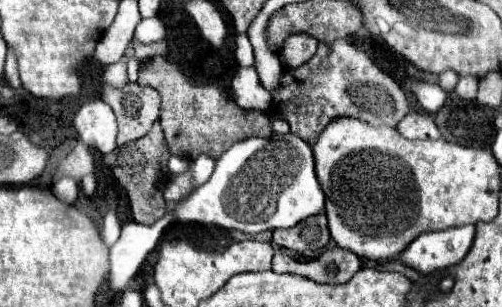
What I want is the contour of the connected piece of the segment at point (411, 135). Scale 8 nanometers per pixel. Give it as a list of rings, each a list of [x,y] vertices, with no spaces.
[[[411,112],[401,120],[397,126],[399,134],[407,140],[425,140],[425,138],[439,138],[439,130],[433,122],[433,116],[425,116],[419,112]]]

